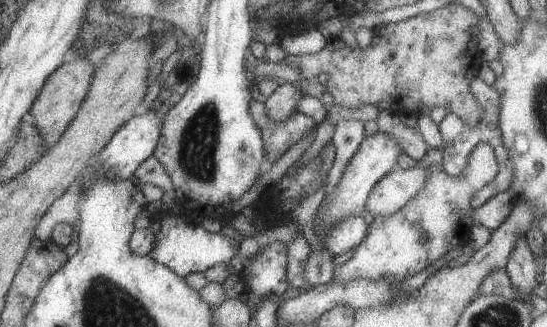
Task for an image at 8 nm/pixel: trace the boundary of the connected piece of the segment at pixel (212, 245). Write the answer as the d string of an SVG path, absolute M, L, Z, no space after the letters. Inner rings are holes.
M160 215L158 217L158 233L154 235L153 248L147 253L154 261L165 265L180 277L188 276L194 272L204 272L212 265L227 264L238 249L232 249L232 233L229 237L222 237L220 233L213 234L200 226L188 223L184 217L176 215Z

